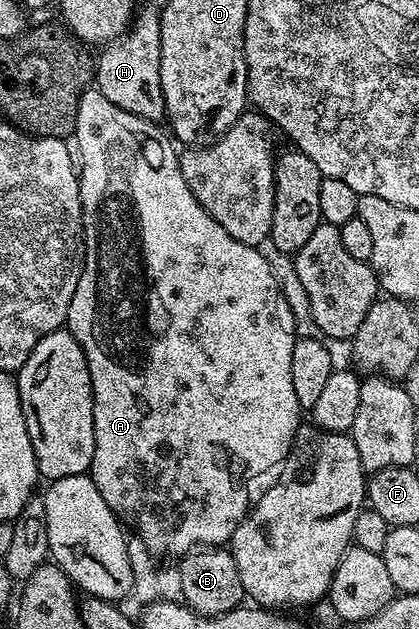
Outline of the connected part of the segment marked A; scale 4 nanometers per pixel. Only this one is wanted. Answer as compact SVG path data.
M88 88L79 97L77 124L75 125L73 138L74 141L79 141L79 150L77 146L77 162L81 167L78 171L78 176L79 191L83 201L82 241L84 243L87 242L87 246L85 245L83 256L83 271L77 280L77 292L73 292L73 300L69 304L65 326L66 329L71 331L71 335L77 340L77 344L81 344L81 348L85 352L85 360L89 364L89 376L91 377L91 387L93 388L93 436L95 437L95 447L93 448L93 460L91 461L89 476L93 480L93 484L97 484L97 492L101 492L101 496L105 496L105 504L109 504L111 511L123 520L131 520L131 506L183 506L183 510L179 510L179 518L175 518L175 530L183 530L183 538L179 538L179 542L183 542L183 546L179 546L179 556L182 556L196 549L195 538L203 538L200 543L200 547L203 548L219 546L215 538L223 539L225 544L230 543L236 528L247 517L249 507L253 502L253 494L251 498L250 492L247 491L247 485L254 478L259 478L262 474L269 473L271 469L274 471L276 468L282 467L283 461L287 459L287 453L291 451L295 433L298 432L301 425L301 419L299 419L301 407L296 394L293 392L293 376L289 373L289 364L293 360L293 344L297 337L295 321L293 320L293 312L289 312L289 304L285 300L283 289L280 288L278 280L273 276L273 272L265 260L265 256L258 248L249 244L241 244L241 240L233 240L233 236L229 236L229 232L225 232L225 228L221 228L221 224L217 224L217 220L213 220L205 212L205 208L199 203L197 196L193 196L189 184L185 184L185 176L179 167L179 154L177 150L174 150L176 147L170 141L167 143L163 139L163 134L159 129L160 127L156 123L145 120L133 112L125 112L125 108L117 108L117 104L105 100L105 96L101 96L101 92L97 88Z

